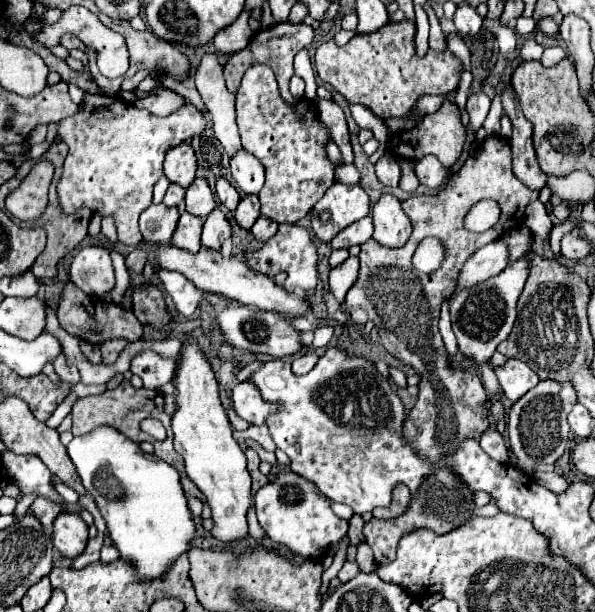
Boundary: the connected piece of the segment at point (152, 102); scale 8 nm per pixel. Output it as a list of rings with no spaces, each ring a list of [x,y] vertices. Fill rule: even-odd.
[[[158,87],[154,89],[152,93],[148,95],[142,95],[134,101],[136,107],[142,107],[142,109],[148,109],[150,113],[158,115],[158,117],[164,117],[168,113],[172,113],[174,109],[178,109],[180,105],[186,103],[186,97],[170,91],[170,89],[164,89],[164,87]]]

